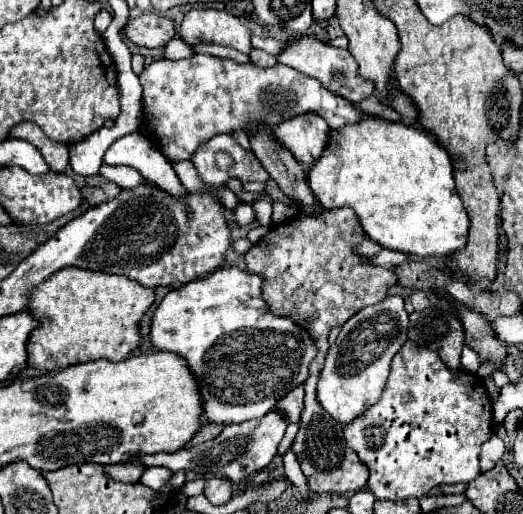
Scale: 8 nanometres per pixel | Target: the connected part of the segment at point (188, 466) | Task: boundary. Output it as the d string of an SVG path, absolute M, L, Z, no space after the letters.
M275 408L269 414L265 414L261 420L229 424L229 426L223 428L223 432L217 438L203 442L199 446L183 448L183 450L177 450L177 452L171 452L171 454L141 456L141 458L137 458L137 462L141 466L147 466L147 468L149 466L165 466L173 472L177 472L177 470L211 472L211 474L217 474L217 476L227 476L233 482L239 482L241 478L269 466L269 462L277 454L277 448L279 448L279 444L285 436L285 428L287 428L287 418L281 410Z

